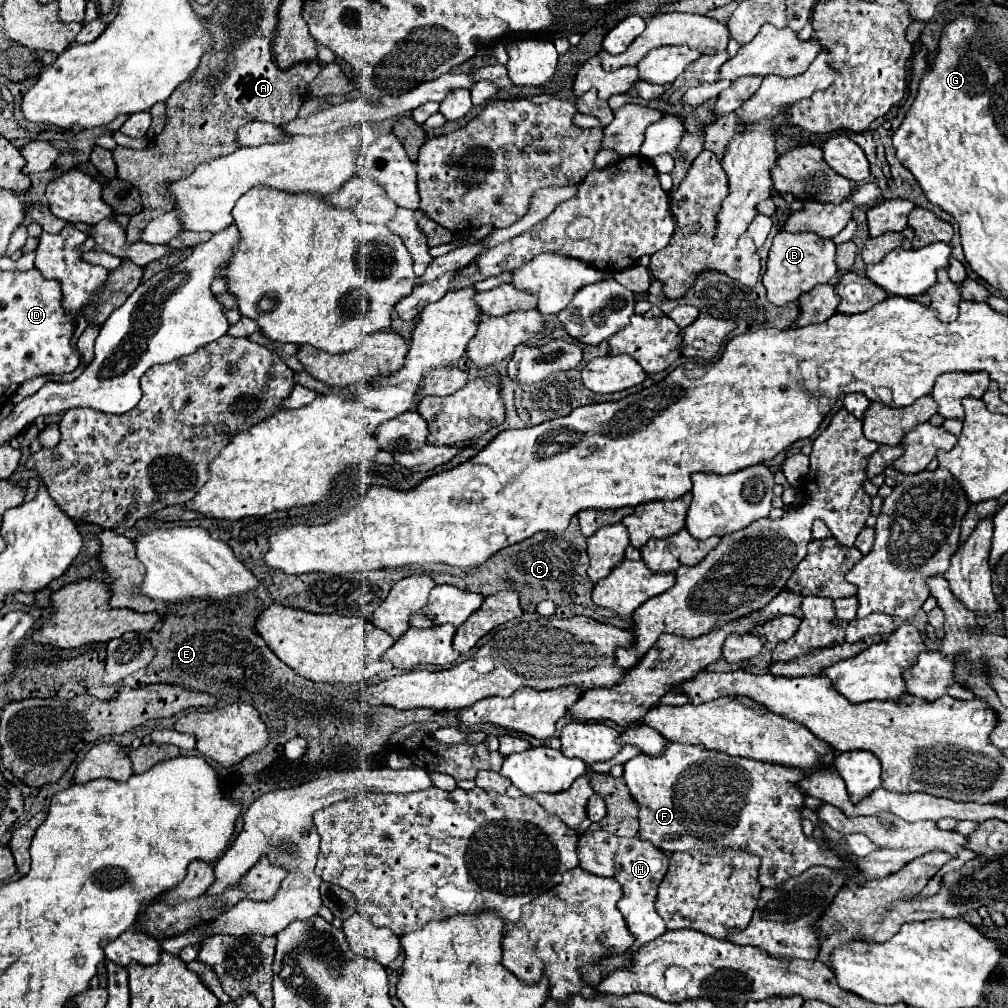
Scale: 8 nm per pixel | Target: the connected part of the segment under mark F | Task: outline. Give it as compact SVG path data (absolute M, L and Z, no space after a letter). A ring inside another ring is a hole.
M670 742L664 756L658 756L658 758L650 758L650 756L644 756L644 754L638 754L634 756L632 760L628 760L624 764L624 780L626 780L626 786L630 790L630 796L636 800L636 804L640 804L640 812L638 812L638 820L640 820L640 832L638 836L642 840L650 840L656 848L664 850L664 852L676 852L676 850L690 850L690 848L702 848L702 850L708 850L710 854L720 854L724 852L726 848L740 848L740 850L746 850L754 856L760 858L760 866L758 866L758 884L762 888L768 888L768 886L780 886L784 880L792 878L792 876L798 876L802 874L806 868L812 868L812 866L825 866L831 869L842 868L844 864L842 860L838 860L834 856L834 852L830 850L824 850L820 848L820 844L816 840L810 840L804 836L802 832L802 814L800 814L800 808L804 808L804 798L806 798L806 792L802 792L798 786L798 782L804 778L804 776L810 776L812 772L810 770L800 770L800 768L792 768L792 766L782 766L782 764L768 764L768 762L760 762L760 760L754 760L754 758L740 758L740 756L728 756L724 752L712 752L712 750L706 750L704 746L688 746L688 744L676 744L676 742Z

